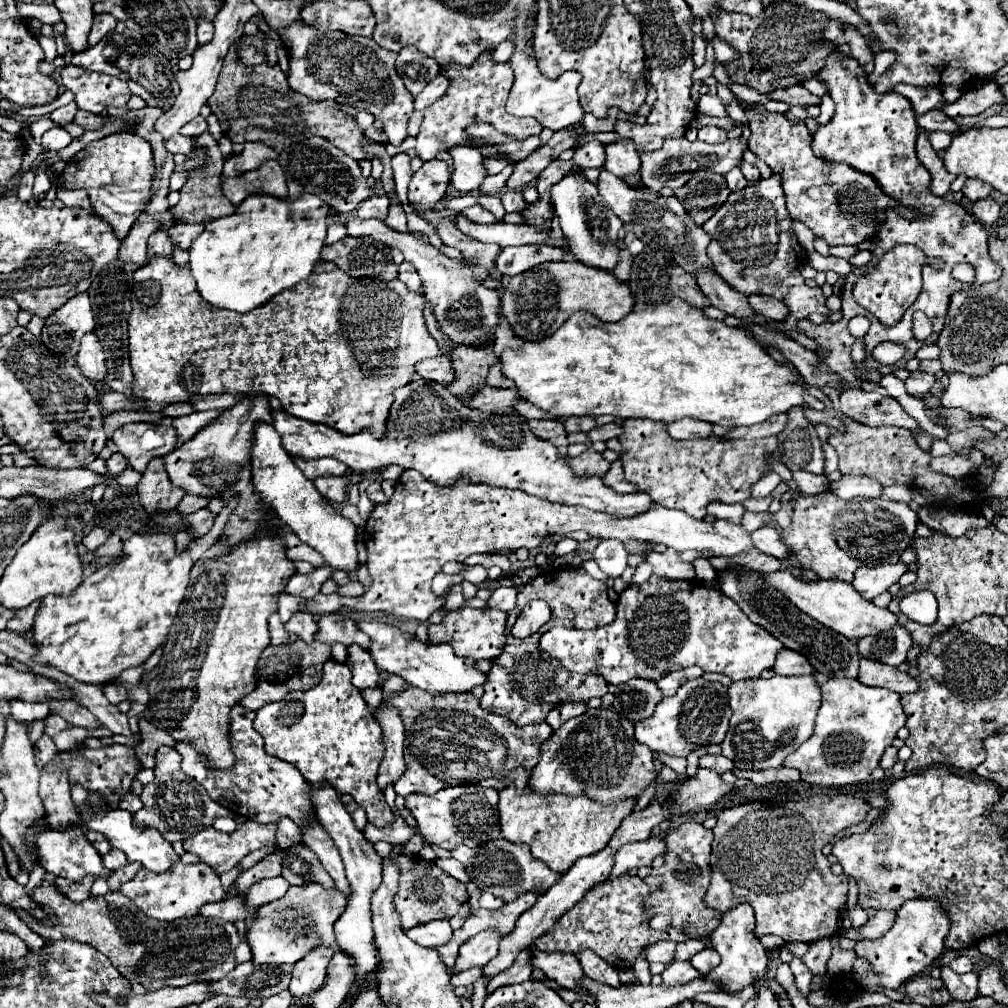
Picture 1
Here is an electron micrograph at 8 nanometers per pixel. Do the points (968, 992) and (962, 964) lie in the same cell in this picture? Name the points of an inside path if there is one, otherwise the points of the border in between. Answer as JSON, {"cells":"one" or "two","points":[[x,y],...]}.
{"cells":"two","points":[[949,965],[956,973],[959,974],[971,973],[975,970]]}

